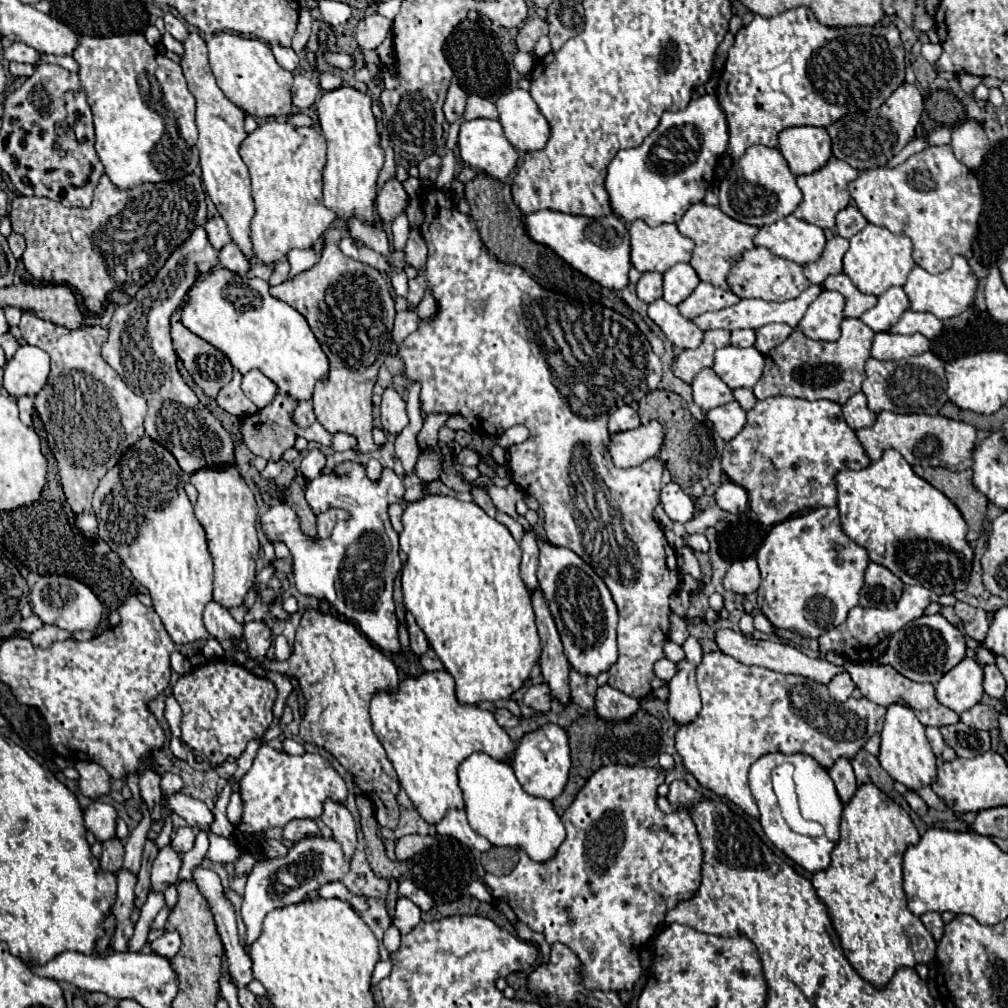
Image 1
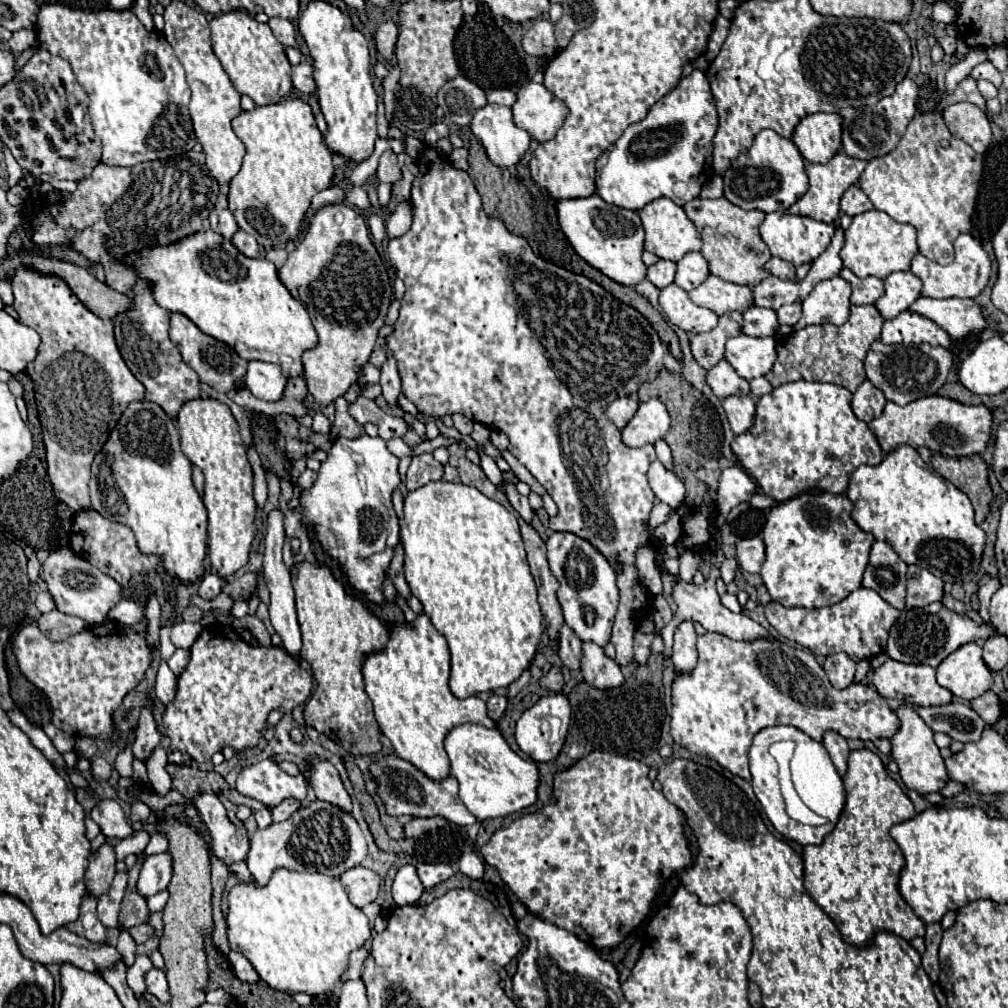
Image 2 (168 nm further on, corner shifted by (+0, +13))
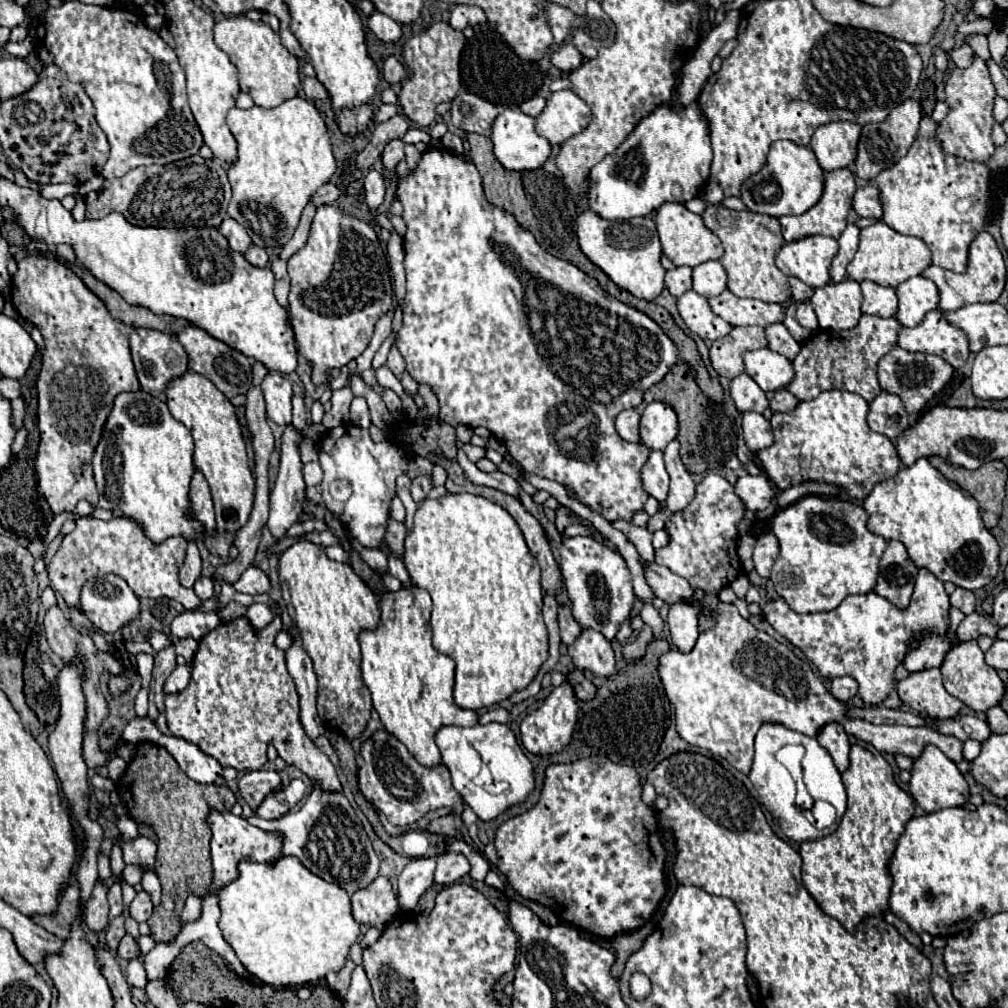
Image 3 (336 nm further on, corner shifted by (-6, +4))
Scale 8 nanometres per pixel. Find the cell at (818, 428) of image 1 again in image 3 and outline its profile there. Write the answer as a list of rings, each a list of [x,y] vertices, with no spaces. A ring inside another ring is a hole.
[[[828,390],[814,400],[800,402],[800,406],[792,412],[774,414],[770,420],[774,428],[774,444],[758,452],[762,470],[780,490],[786,490],[802,482],[828,482],[838,488],[844,488],[850,498],[866,498],[878,482],[894,476],[900,470],[900,458],[894,444],[884,434],[872,432],[868,428],[866,424],[868,408],[870,404],[854,392]]]

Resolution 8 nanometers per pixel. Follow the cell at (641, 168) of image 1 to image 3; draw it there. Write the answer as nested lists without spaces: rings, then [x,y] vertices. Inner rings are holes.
[[[694,102],[694,104],[690,104],[688,108],[684,108],[682,112],[676,112],[672,106],[662,104],[662,106],[658,106],[652,114],[648,114],[646,118],[642,118],[642,120],[638,122],[638,126],[636,126],[636,128],[632,130],[632,134],[616,148],[616,152],[608,154],[600,164],[596,164],[596,166],[590,170],[590,174],[588,174],[588,182],[590,182],[590,186],[588,186],[588,206],[590,206],[590,210],[592,210],[594,214],[598,214],[598,216],[604,218],[604,220],[628,220],[628,218],[634,218],[634,216],[648,216],[648,214],[652,214],[654,210],[658,210],[664,202],[683,202],[683,200],[690,200],[690,198],[700,196],[702,190],[704,190],[704,184],[706,184],[706,180],[708,180],[708,174],[710,174],[710,162],[712,162],[712,148],[710,148],[710,136],[708,136],[708,122],[704,120],[704,116],[702,116],[698,104]]]

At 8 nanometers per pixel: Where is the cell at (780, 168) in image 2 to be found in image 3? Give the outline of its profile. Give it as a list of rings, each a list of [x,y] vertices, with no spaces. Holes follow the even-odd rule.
[[[776,140],[770,146],[766,166],[742,184],[740,198],[752,212],[778,218],[784,214],[804,214],[820,200],[822,192],[824,192],[824,170],[820,168],[812,148],[798,146],[790,140]]]

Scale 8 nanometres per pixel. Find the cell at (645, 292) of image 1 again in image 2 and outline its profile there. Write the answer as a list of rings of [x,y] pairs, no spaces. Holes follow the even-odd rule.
[[[658,259],[654,265],[648,267],[646,279],[652,281],[658,289],[664,289],[674,281],[674,271],[676,271],[676,263],[674,261]]]

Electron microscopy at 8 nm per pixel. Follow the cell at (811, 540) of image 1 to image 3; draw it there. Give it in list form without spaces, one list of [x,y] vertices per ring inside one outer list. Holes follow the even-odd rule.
[[[804,496],[796,504],[778,510],[772,520],[772,532],[780,542],[780,556],[770,574],[770,580],[774,582],[778,596],[782,596],[792,610],[808,614],[808,612],[834,610],[846,596],[870,592],[876,586],[878,566],[882,552],[886,548],[886,540],[882,536],[872,534],[866,522],[868,514],[862,506],[848,504],[848,500],[840,498]]]

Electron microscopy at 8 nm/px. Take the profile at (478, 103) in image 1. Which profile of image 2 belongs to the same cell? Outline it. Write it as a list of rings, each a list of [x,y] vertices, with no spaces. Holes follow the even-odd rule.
[[[492,89],[492,91],[486,93],[486,99],[488,99],[488,103],[510,107],[516,101],[516,95],[512,91],[508,91],[508,89]]]

